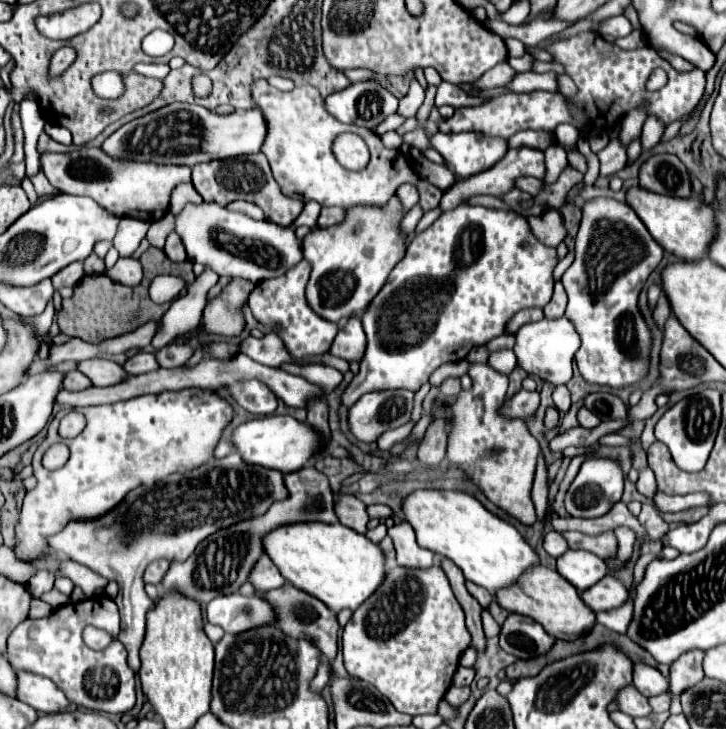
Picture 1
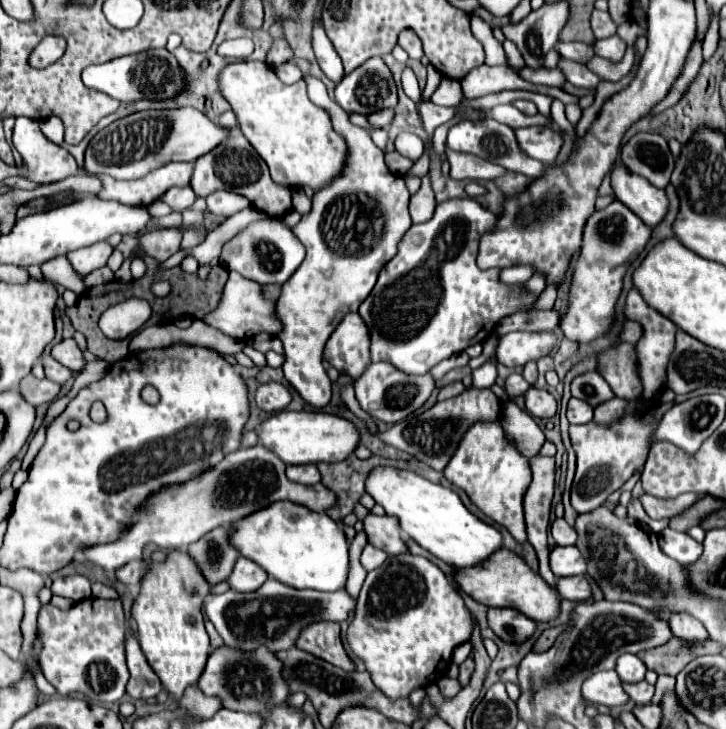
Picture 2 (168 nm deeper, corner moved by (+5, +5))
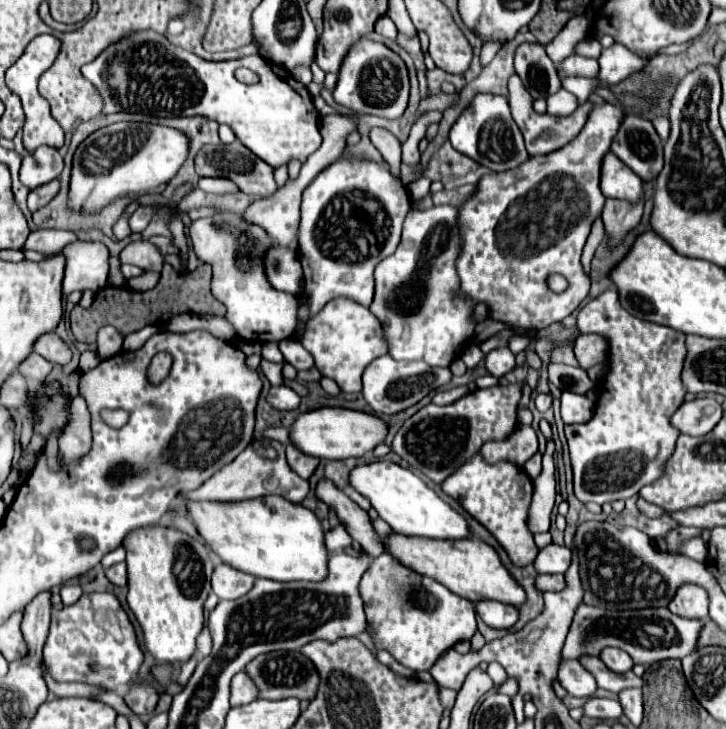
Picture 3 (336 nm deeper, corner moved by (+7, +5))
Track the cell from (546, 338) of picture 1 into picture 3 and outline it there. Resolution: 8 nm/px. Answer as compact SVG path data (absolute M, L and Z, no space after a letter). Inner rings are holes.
M500 347L500 349L490 351L486 355L484 363L486 363L488 373L492 373L494 377L502 377L502 375L506 375L508 371L514 369L514 353L506 347Z

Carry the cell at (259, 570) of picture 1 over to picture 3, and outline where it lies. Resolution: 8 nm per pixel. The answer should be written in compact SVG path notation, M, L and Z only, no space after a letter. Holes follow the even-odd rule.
M218 563L212 573L212 591L218 599L238 599L246 595L254 585L254 577L242 571L236 571L224 563Z

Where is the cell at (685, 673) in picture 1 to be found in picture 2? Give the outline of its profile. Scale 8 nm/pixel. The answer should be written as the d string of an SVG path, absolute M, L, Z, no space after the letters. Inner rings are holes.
M672 613L668 623L672 629L672 635L684 641L686 645L700 645L708 639L708 631L704 629L704 625L688 613Z

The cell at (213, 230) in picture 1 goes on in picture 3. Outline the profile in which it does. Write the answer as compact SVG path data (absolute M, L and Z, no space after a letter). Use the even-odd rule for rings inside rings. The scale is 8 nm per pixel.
M278 243L266 253L266 275L274 289L294 293L294 297L302 291L302 267L298 255Z

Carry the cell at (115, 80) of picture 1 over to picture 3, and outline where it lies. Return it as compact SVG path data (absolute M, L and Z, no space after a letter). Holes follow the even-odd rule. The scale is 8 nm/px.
M134 31L122 37L122 41L114 43L112 47L106 47L94 61L86 63L82 67L82 75L100 91L104 101L102 113L106 115L120 111L144 113L158 119L202 115L206 119L214 119L220 125L222 123L228 125L234 131L234 135L240 139L240 143L248 147L256 157L264 159L270 167L286 165L292 157L306 161L308 155L318 149L318 143L322 143L322 135L318 131L318 111L312 103L312 95L308 93L308 89L300 85L300 81L296 81L290 71L274 65L262 55L250 55L232 61L206 61L178 45L172 45L166 39L166 35L160 35L156 31ZM238 67L248 67L252 71L258 71L260 83L256 85L240 83L234 77L234 71Z

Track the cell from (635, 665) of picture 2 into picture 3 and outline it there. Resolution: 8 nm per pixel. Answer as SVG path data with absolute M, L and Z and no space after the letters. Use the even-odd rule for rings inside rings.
M606 647L606 651L602 651L600 659L606 663L608 669L616 671L616 673L624 673L624 671L630 671L632 669L632 659L628 653L624 653L622 649L616 649L616 647Z

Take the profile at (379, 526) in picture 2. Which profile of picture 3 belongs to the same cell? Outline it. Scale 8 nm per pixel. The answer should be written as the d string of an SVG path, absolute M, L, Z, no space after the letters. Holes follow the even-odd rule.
M320 479L316 485L316 497L326 503L330 509L336 511L338 521L344 525L344 529L350 533L354 541L360 543L360 547L370 555L378 557L382 549L382 541L378 539L376 531L372 529L370 517L364 509L360 509L342 489L336 489L330 479Z

